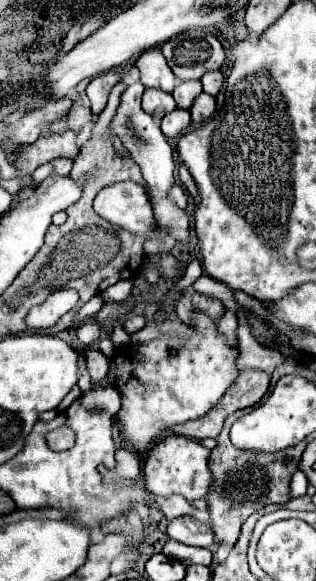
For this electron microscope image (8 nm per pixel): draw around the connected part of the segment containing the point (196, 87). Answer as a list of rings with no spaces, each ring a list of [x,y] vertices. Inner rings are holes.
[[[182,81],[180,85],[174,87],[172,91],[172,97],[176,101],[178,107],[182,109],[188,109],[192,105],[192,101],[202,93],[202,85],[200,81]]]

